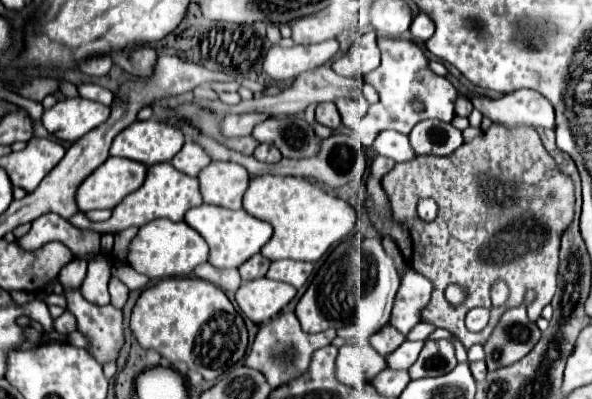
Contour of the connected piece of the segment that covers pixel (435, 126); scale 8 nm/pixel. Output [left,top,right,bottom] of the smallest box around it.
[409,120,463,156]

